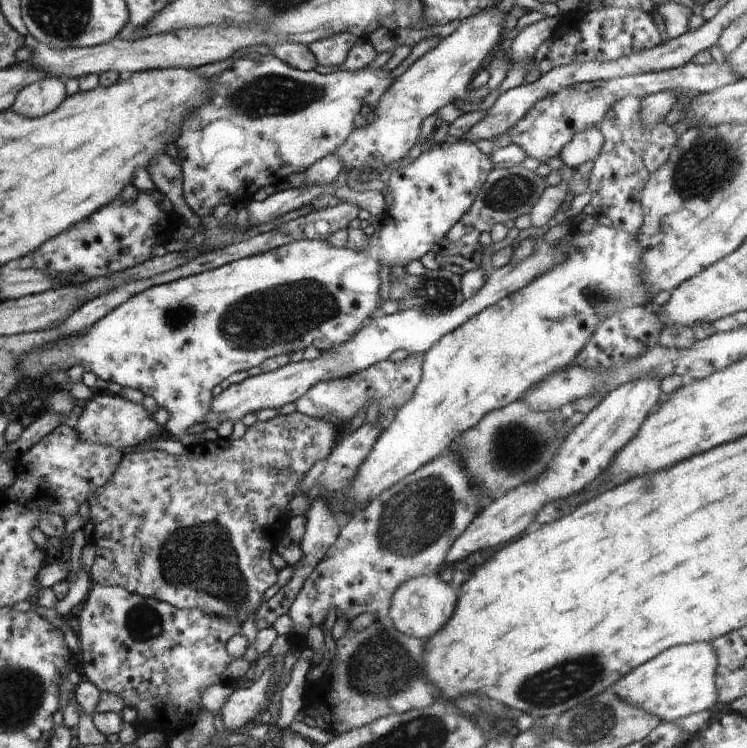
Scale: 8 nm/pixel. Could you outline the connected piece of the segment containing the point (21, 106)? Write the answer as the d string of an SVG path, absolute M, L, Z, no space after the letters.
M48 77L22 88L15 98L11 109L25 117L48 115L66 98L65 80Z

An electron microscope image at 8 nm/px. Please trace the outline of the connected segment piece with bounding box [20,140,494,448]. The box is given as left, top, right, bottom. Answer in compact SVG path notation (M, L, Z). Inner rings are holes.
M459 140L454 143L442 142L440 145L428 150L428 152L421 152L414 162L392 169L388 177L387 185L388 192L392 194L394 202L392 208L386 210L382 214L382 222L380 230L375 230L371 236L368 237L368 246L364 250L350 250L350 248L336 248L329 244L327 240L319 241L312 239L300 239L278 248L266 251L265 253L254 254L252 256L241 258L240 260L230 261L224 266L202 272L202 274L187 276L171 283L164 283L150 287L149 289L139 292L137 295L132 295L124 304L117 306L112 312L103 316L94 326L90 326L86 332L82 332L82 336L64 336L60 340L51 344L46 344L46 347L38 348L34 352L30 352L29 356L22 360L20 368L20 378L42 378L42 376L49 375L50 372L58 372L58 370L68 370L72 366L80 364L86 372L96 374L97 378L102 378L106 382L116 382L122 388L134 388L141 391L145 396L151 396L156 401L158 408L164 408L170 418L164 425L166 433L176 436L180 442L188 448L192 443L196 443L196 434L190 434L188 430L194 424L200 424L206 421L206 416L210 412L210 404L212 404L212 388L218 386L222 380L226 380L232 376L234 372L242 372L250 370L253 366L260 366L267 358L278 356L281 354L290 354L298 350L305 350L312 344L318 348L321 353L330 351L334 347L350 340L365 323L366 318L370 318L372 313L379 308L380 304L380 286L382 280L380 279L380 270L382 266L394 266L400 264L405 267L408 262L412 260L420 260L426 252L430 252L430 248L444 238L448 231L464 214L470 210L474 204L474 196L481 186L486 182L487 174L494 168L490 155L482 154L480 150L472 142Z

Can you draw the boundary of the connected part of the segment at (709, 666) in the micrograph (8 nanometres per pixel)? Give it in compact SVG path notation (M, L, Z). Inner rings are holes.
M711 642L673 646L619 679L613 685L614 694L626 704L658 716L662 722L680 720L711 709L718 703L715 681L717 664L716 652Z

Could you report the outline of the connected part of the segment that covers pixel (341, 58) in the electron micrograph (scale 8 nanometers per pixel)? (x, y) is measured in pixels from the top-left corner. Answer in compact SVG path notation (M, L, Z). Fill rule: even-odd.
M340 32L334 36L316 40L309 44L308 50L314 54L317 64L326 66L326 68L334 68L344 63L348 57L348 52L356 44L358 38L350 32Z

